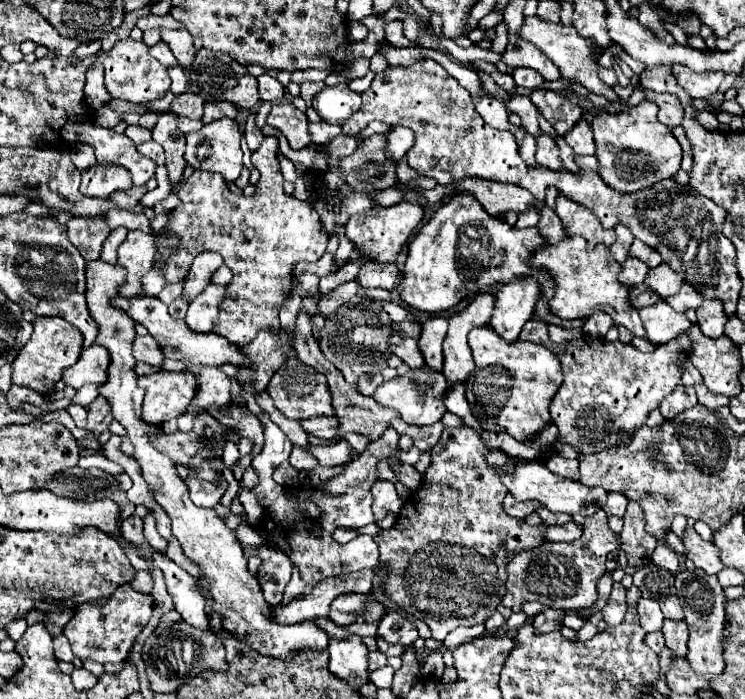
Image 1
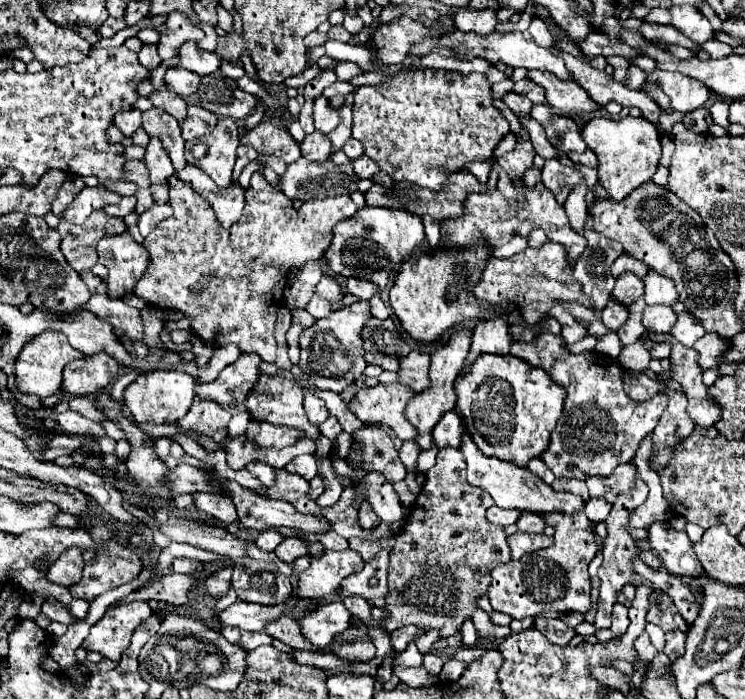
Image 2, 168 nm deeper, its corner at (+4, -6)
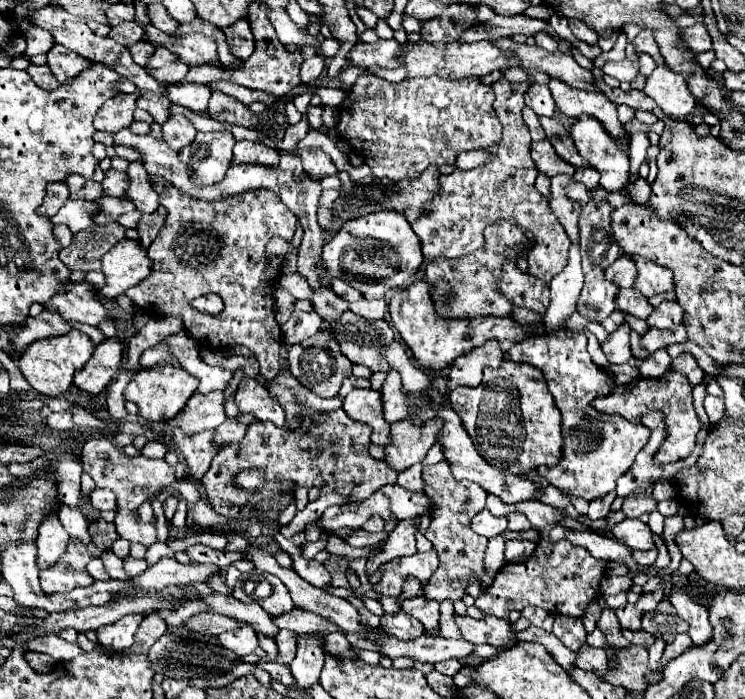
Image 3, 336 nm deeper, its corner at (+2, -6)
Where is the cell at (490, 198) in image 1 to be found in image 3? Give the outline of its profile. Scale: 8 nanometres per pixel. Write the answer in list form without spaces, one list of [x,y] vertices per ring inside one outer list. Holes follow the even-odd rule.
[[[430,167],[426,175],[422,175],[418,181],[390,181],[390,179],[378,179],[378,177],[364,177],[360,181],[354,181],[352,185],[344,187],[344,195],[334,203],[338,213],[342,213],[342,219],[352,219],[358,215],[366,215],[372,211],[384,211],[384,209],[394,209],[398,213],[404,213],[410,223],[416,219],[424,217],[424,205],[434,199],[434,195],[440,189],[440,171],[438,167]]]

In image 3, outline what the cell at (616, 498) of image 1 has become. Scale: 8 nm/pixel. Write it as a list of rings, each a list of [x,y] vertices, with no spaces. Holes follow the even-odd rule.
[[[608,493],[604,497],[592,499],[590,501],[590,509],[588,509],[588,517],[590,519],[604,519],[604,517],[608,517],[612,501],[614,501],[614,493]]]

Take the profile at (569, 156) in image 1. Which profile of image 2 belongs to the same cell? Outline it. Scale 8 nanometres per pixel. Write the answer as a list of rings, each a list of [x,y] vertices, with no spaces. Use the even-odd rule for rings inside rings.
[[[582,181],[580,185],[574,187],[574,191],[570,193],[568,201],[564,203],[564,211],[568,213],[570,227],[574,227],[576,231],[584,227],[584,219],[588,215],[588,205],[584,201],[584,195],[586,195],[586,183]]]

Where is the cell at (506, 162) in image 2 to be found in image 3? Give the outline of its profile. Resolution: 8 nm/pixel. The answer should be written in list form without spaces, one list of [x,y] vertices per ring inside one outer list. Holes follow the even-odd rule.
[[[498,79],[492,85],[496,95],[494,111],[504,125],[502,141],[494,145],[494,149],[488,149],[496,157],[482,167],[442,175],[438,197],[434,197],[430,205],[426,205],[426,209],[430,211],[428,217],[422,217],[412,225],[422,241],[426,261],[432,261],[434,257],[458,259],[470,255],[476,249],[482,249],[484,229],[488,225],[494,225],[498,219],[506,219],[516,227],[534,233],[536,247],[528,255],[530,275],[542,279],[544,283],[550,283],[550,279],[566,267],[570,239],[556,215],[550,211],[548,199],[534,185],[538,169],[530,155],[532,139],[526,123],[522,121],[524,93],[528,87],[530,83],[510,83],[506,79]]]

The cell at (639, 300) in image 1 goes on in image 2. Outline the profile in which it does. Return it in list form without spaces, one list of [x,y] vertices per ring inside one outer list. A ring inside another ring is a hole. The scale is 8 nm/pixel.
[[[610,299],[608,305],[606,305],[604,311],[602,311],[602,323],[604,323],[608,329],[618,331],[618,329],[624,325],[626,319],[628,319],[628,309],[626,309],[624,305],[620,305],[618,301]]]

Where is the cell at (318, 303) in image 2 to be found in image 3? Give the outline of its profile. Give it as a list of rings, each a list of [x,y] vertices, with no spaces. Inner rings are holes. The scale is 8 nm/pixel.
[[[294,311],[292,317],[282,325],[282,335],[286,343],[298,343],[312,337],[320,329],[322,317],[314,311]]]

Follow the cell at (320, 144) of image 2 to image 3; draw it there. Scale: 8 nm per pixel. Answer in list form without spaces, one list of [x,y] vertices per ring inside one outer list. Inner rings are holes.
[[[302,149],[300,157],[302,157],[302,165],[306,167],[306,173],[310,173],[310,177],[324,179],[338,171],[334,161],[322,149]]]

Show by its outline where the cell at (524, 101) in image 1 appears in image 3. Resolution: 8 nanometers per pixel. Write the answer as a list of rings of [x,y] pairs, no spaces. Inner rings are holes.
[[[546,139],[532,143],[532,155],[534,155],[538,169],[542,173],[546,173],[548,177],[558,175],[558,173],[574,175],[574,171],[576,171],[574,165],[570,165],[568,161],[562,161],[562,157],[558,157],[558,153],[554,153],[554,147]]]

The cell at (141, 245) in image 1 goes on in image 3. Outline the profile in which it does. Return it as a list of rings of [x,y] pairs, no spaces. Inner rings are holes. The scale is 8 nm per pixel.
[[[122,239],[102,257],[102,273],[106,275],[106,285],[100,287],[98,293],[106,299],[116,299],[126,289],[146,279],[150,271],[152,261],[148,259],[142,245],[134,239]]]

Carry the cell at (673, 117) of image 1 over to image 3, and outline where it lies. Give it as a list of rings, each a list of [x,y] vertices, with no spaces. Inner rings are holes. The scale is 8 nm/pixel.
[[[508,37],[498,39],[498,45],[502,45],[502,49],[518,49],[518,53],[522,53],[522,69],[536,69],[542,71],[550,77],[558,77],[562,81],[566,81],[568,85],[574,85],[576,89],[584,89],[584,91],[600,91],[594,83],[594,75],[592,71],[580,67],[576,63],[576,59],[572,57],[572,53],[562,53],[562,51],[546,51],[540,47],[528,47],[528,45],[518,45],[514,41],[510,41]]]

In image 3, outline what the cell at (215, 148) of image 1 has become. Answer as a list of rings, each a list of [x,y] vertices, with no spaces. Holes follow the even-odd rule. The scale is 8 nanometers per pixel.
[[[230,131],[198,133],[196,139],[180,151],[180,157],[196,171],[200,185],[212,185],[224,179],[232,163],[234,143],[236,139]]]

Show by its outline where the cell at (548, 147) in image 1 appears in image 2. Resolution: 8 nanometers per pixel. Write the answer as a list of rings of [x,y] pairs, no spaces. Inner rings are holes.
[[[552,159],[546,161],[544,169],[542,169],[542,183],[544,187],[548,187],[556,201],[562,205],[566,201],[566,197],[570,195],[570,191],[582,181],[582,173],[574,167],[566,167],[560,161]]]

